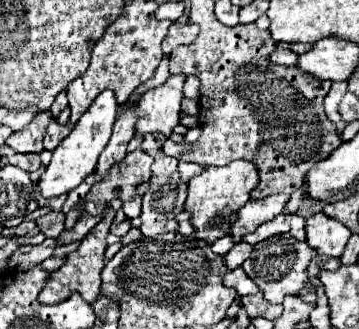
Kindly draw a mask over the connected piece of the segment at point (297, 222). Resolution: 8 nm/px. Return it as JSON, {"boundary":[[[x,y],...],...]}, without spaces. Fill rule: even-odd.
{"boundary":[[[291,214],[291,216],[287,216],[287,222],[291,226],[291,236],[301,240],[301,242],[305,242],[307,240],[305,238],[305,218],[301,218],[297,214]]]}

